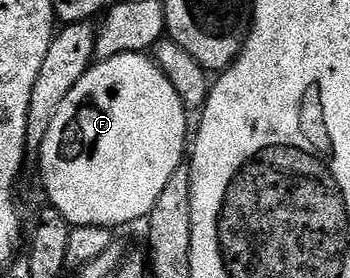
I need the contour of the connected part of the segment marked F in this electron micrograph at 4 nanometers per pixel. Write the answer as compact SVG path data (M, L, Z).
M148 53L100 59L90 66L83 80L71 88L67 100L59 104L59 112L55 112L55 120L51 120L51 132L41 145L41 182L49 197L48 205L63 212L72 227L118 228L140 218L141 221L148 219L159 200L159 192L167 188L167 180L171 180L186 161L191 122L189 126L185 117L187 111L179 92L171 88L171 80L167 80Z

